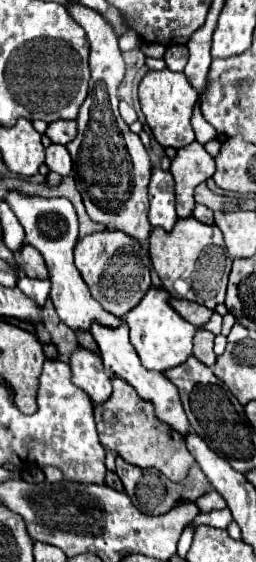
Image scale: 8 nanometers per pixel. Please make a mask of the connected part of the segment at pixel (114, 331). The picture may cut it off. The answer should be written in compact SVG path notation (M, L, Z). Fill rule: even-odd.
M120 318L120 326L116 328L110 328L110 326L102 326L98 322L92 324L90 328L98 348L100 348L100 354L102 354L102 360L104 360L104 368L106 372L112 372L120 378L124 378L128 384L132 384L138 392L140 398L148 400L154 404L154 410L156 410L156 416L166 422L172 430L180 432L180 434L186 434L190 430L190 424L188 424L188 418L182 410L182 404L180 404L180 396L178 396L178 390L176 386L160 372L156 370L148 370L142 366L140 358L136 358L136 348L132 346L130 338L128 338L128 326L126 326L126 318Z

